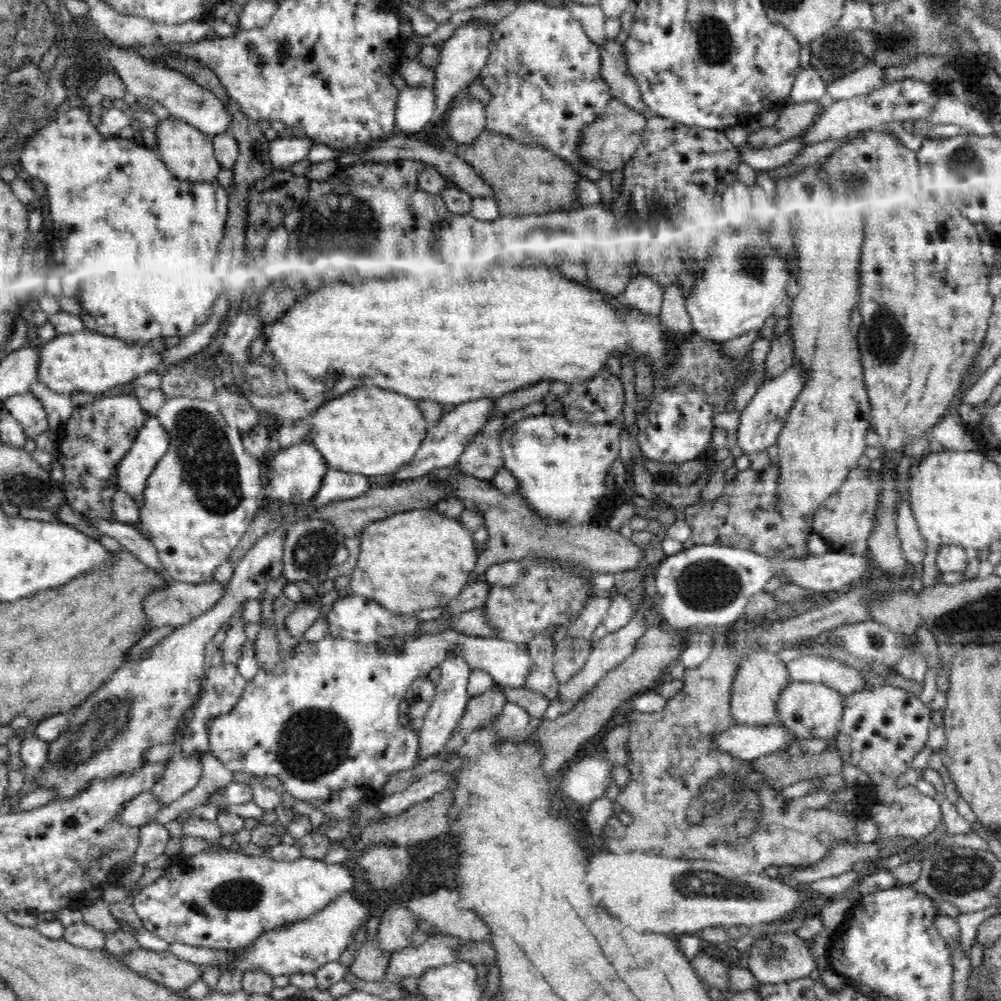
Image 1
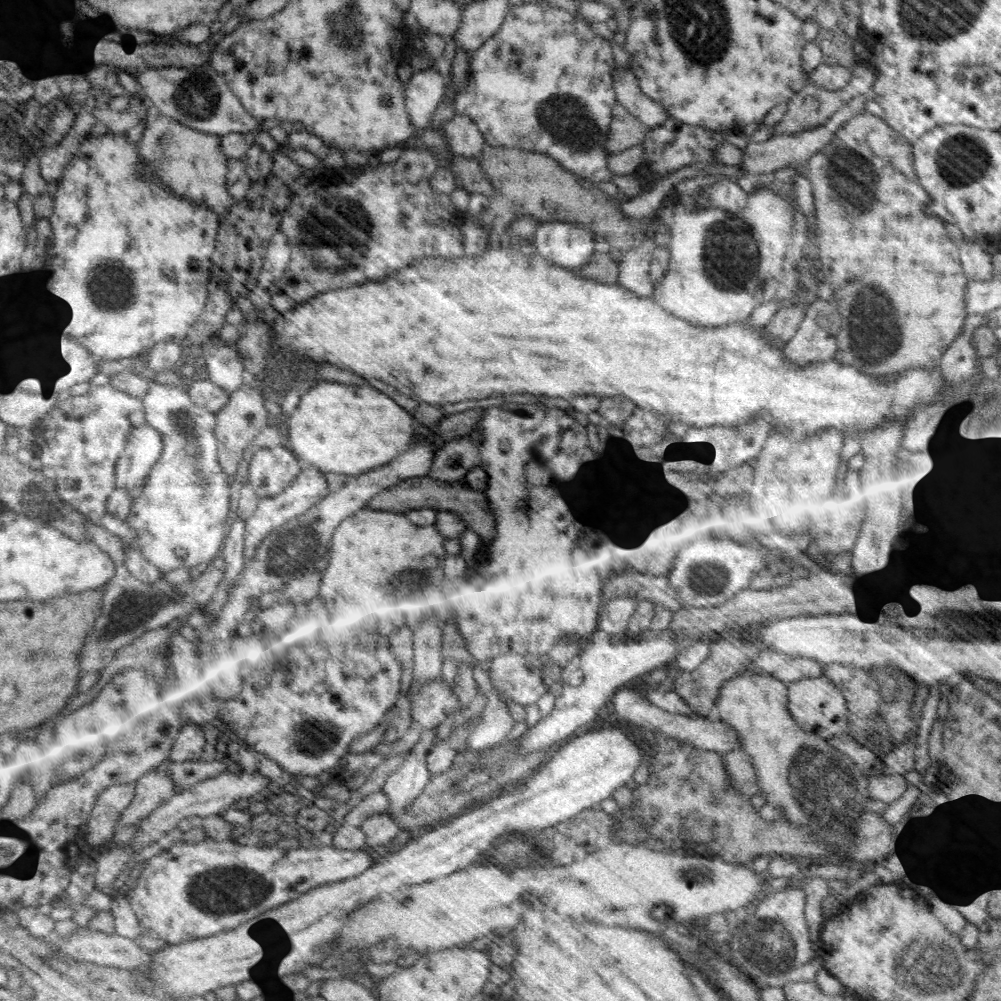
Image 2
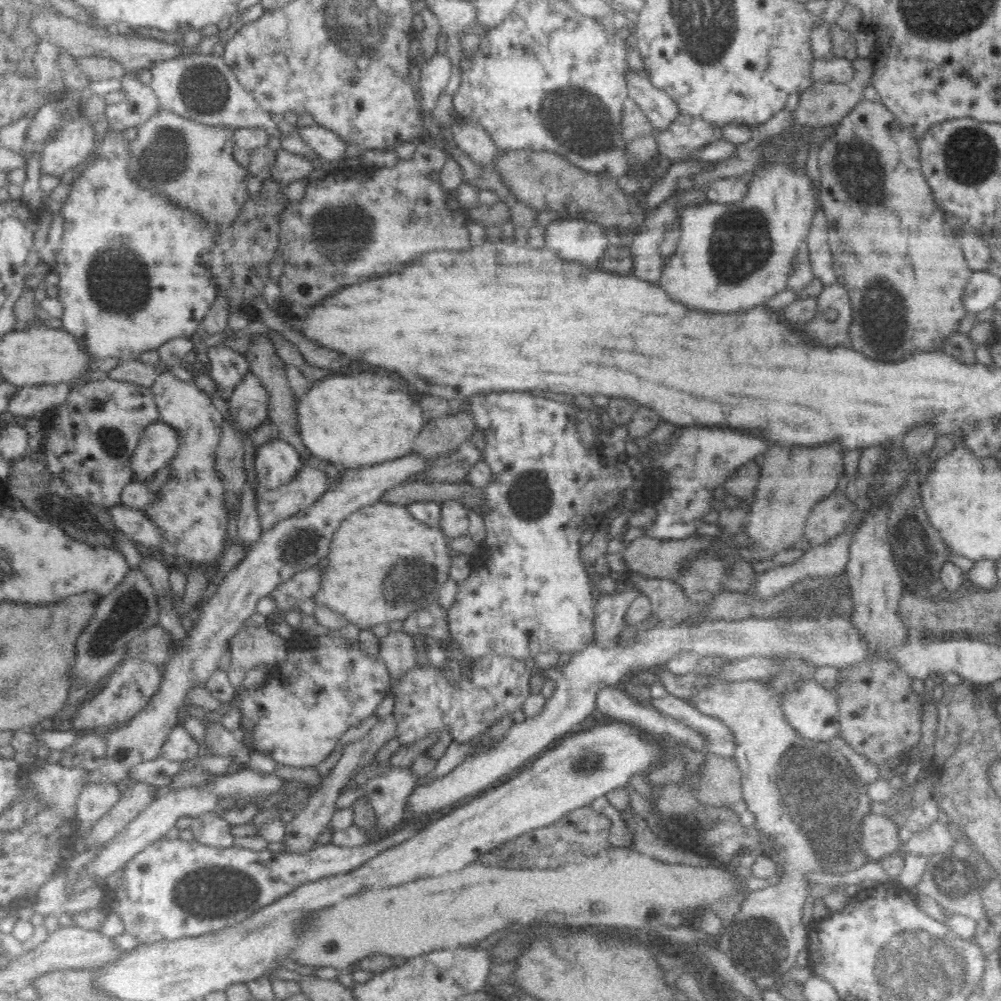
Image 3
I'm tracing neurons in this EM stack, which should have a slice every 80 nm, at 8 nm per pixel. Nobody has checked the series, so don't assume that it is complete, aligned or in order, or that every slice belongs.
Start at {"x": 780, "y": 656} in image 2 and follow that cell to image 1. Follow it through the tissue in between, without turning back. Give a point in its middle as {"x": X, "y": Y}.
{"x": 812, "y": 669}

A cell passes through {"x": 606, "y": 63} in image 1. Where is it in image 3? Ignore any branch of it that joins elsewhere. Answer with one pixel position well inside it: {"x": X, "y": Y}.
{"x": 661, "y": 109}

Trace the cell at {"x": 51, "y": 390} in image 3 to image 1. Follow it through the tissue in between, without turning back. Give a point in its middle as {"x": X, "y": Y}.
{"x": 26, "y": 407}

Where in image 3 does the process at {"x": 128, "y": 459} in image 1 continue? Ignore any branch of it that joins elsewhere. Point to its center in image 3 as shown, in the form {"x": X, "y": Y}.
{"x": 159, "y": 444}

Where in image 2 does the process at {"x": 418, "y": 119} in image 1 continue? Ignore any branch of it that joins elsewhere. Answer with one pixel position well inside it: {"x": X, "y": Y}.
{"x": 426, "y": 88}

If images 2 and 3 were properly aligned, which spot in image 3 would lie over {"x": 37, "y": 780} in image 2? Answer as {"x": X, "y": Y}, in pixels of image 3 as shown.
{"x": 30, "y": 785}

